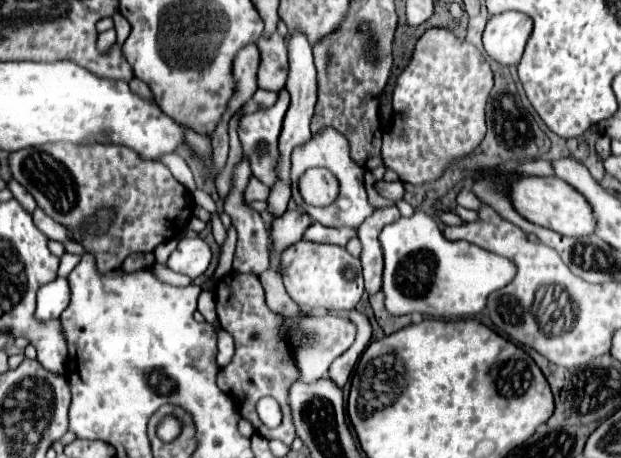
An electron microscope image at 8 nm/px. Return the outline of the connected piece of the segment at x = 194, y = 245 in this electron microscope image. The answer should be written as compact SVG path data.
M182 238L178 248L168 258L166 266L178 274L198 278L206 272L212 260L212 250L202 238Z

